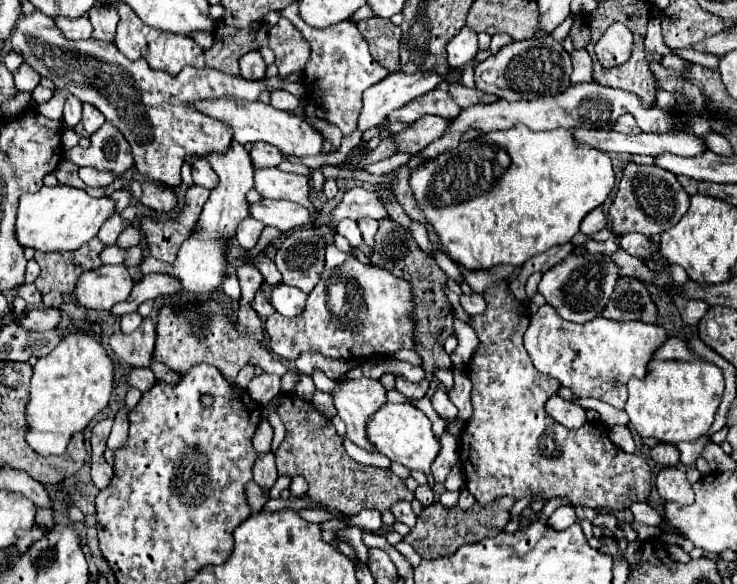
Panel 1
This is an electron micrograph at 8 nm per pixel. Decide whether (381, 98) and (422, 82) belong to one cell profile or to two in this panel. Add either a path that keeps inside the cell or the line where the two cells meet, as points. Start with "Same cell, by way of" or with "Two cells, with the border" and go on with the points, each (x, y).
Same cell, by way of (381, 97), (406, 91)

